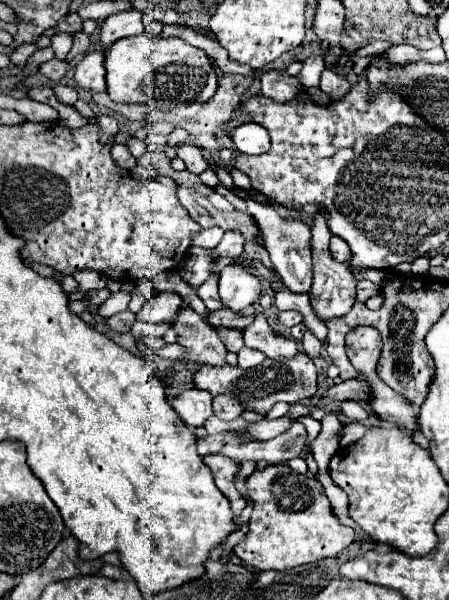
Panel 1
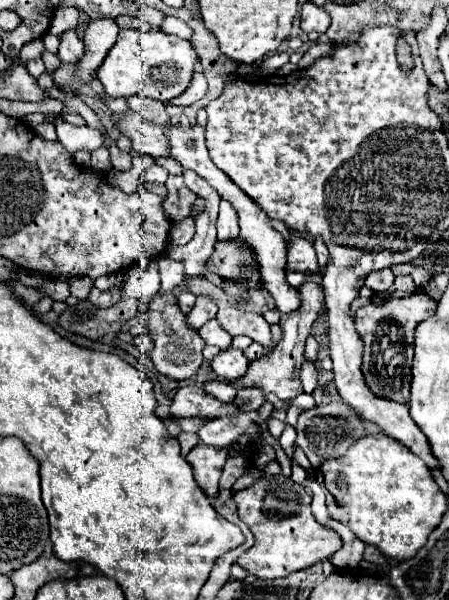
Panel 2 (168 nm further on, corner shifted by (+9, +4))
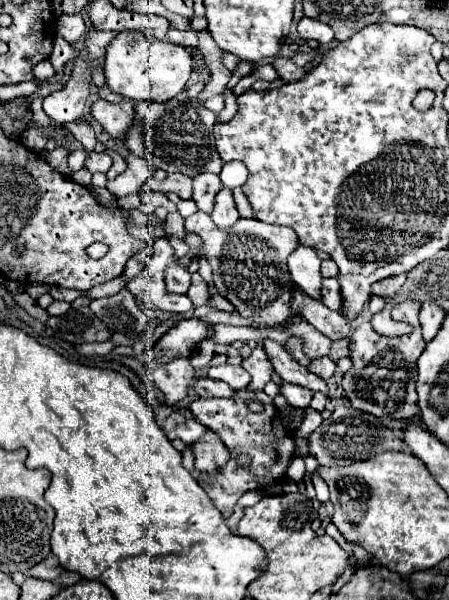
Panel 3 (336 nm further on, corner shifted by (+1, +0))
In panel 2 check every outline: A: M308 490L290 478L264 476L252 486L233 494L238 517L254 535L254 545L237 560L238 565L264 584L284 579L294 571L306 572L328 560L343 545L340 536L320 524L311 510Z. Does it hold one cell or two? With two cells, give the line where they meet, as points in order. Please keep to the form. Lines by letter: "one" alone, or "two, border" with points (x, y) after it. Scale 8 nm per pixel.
A: one

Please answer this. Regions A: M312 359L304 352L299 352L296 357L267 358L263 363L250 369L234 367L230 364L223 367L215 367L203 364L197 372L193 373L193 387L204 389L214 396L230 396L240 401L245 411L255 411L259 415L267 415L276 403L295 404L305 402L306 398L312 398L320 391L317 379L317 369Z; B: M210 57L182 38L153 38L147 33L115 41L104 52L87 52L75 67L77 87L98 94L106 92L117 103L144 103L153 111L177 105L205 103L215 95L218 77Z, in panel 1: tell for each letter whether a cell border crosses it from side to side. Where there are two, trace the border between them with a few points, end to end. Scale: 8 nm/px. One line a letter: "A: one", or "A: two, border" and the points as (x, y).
A: one
B: two, border (104, 52), (103, 66), (105, 69), (106, 91)

